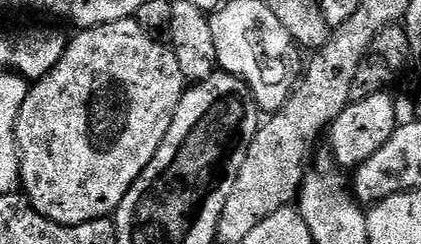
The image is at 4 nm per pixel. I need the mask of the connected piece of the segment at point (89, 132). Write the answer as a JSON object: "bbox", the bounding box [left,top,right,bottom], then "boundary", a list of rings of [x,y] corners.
{"bbox":[17,17,187,225],"boundary":[[[132,17],[119,19],[115,23],[103,23],[99,27],[82,29],[76,35],[78,37],[74,41],[72,38],[66,44],[63,59],[59,59],[59,63],[55,63],[53,70],[30,88],[17,120],[17,152],[21,155],[20,188],[24,196],[28,197],[33,204],[33,209],[39,211],[39,215],[60,225],[82,225],[109,219],[116,214],[117,208],[123,203],[135,179],[139,179],[147,163],[155,159],[155,151],[159,151],[159,143],[163,143],[163,135],[167,135],[167,127],[171,127],[175,107],[179,107],[179,99],[185,94],[187,88],[183,71],[179,71],[179,59],[175,59],[172,48],[158,38],[147,35],[147,31],[143,31],[143,27],[139,27],[139,23]]]}

